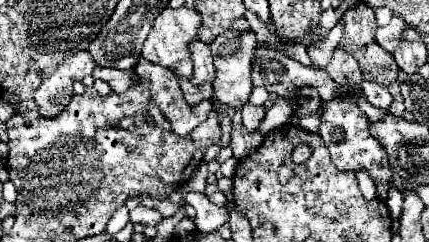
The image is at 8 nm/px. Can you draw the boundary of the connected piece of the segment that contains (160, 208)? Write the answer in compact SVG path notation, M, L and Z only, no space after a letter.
M141 194L139 198L143 206L156 209L165 218L174 215L185 205L184 201L176 203L169 200L159 200L147 194Z

